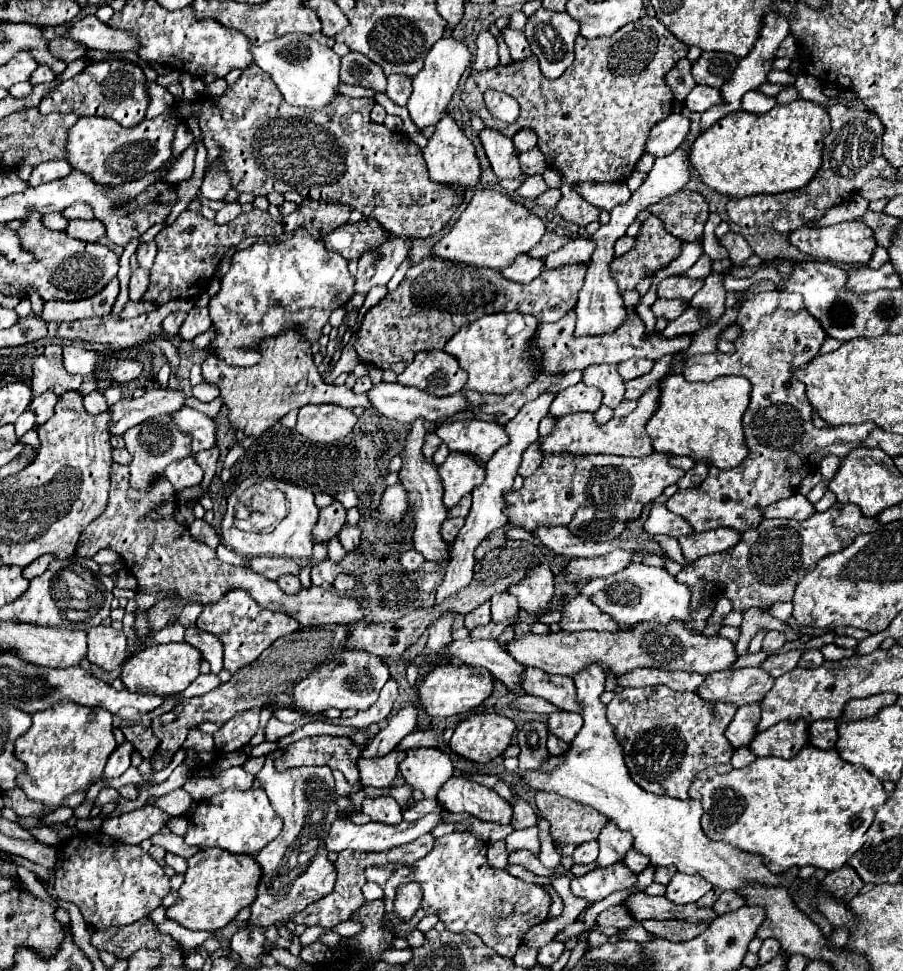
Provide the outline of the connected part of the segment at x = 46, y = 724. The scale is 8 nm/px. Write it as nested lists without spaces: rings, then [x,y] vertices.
[[[60,702],[32,716],[32,728],[16,740],[14,756],[24,762],[26,770],[16,782],[26,798],[44,804],[42,818],[58,810],[66,796],[88,792],[104,774],[108,756],[114,752],[116,740],[112,734],[112,714],[104,708],[88,708],[74,702]]]

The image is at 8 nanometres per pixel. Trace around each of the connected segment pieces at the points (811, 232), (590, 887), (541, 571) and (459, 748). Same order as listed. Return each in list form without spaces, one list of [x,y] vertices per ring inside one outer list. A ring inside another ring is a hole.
[[[854,220],[854,222],[842,222],[834,226],[812,226],[812,228],[804,226],[790,232],[788,240],[800,252],[810,254],[814,258],[826,258],[828,262],[840,262],[840,264],[866,264],[872,258],[876,248],[876,240],[872,234],[874,232],[862,220]]]
[[[614,864],[608,868],[596,868],[583,876],[573,877],[571,891],[577,897],[597,902],[618,890],[634,890],[636,882],[638,878],[636,874],[632,874],[632,870],[628,870],[628,866]]]
[[[544,562],[538,568],[534,568],[520,584],[510,586],[508,592],[516,596],[520,610],[538,616],[546,608],[550,608],[550,602],[554,598],[554,574]]]
[[[476,712],[456,726],[450,748],[468,760],[484,764],[508,748],[514,730],[516,724],[498,712]]]

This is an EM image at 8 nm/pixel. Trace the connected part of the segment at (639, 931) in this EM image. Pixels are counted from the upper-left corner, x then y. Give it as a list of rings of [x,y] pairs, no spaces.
[[[636,921],[629,929],[626,929],[625,931],[621,930],[619,935],[621,940],[629,939],[639,943],[644,943],[650,940],[650,934],[643,928],[641,923],[638,921]]]

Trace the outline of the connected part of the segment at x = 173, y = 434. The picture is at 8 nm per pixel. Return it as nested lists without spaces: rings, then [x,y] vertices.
[[[170,414],[164,416],[156,416],[150,418],[148,422],[142,422],[140,426],[134,426],[130,430],[124,432],[124,440],[126,440],[126,450],[132,454],[132,462],[130,462],[130,486],[134,490],[148,490],[154,482],[154,478],[164,476],[164,470],[170,462],[176,460],[184,460],[192,454],[190,450],[190,436],[182,434]]]

